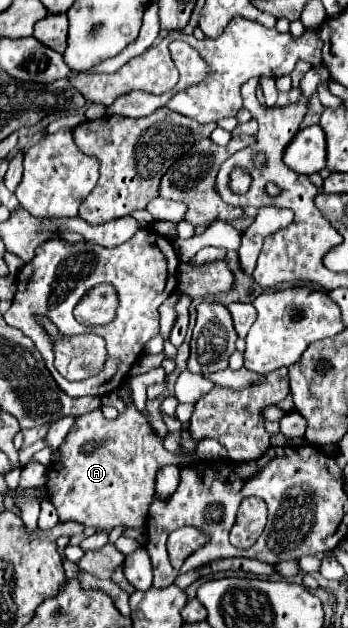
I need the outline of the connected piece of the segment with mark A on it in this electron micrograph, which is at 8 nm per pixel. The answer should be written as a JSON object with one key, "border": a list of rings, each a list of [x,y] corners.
{"border":[[[127,405],[127,411],[113,421],[107,421],[97,409],[77,417],[59,447],[59,459],[47,467],[45,487],[61,521],[75,521],[99,531],[111,531],[117,525],[136,529],[147,519],[155,475],[165,465],[189,467],[197,461],[167,451],[163,439],[135,405]]]}

